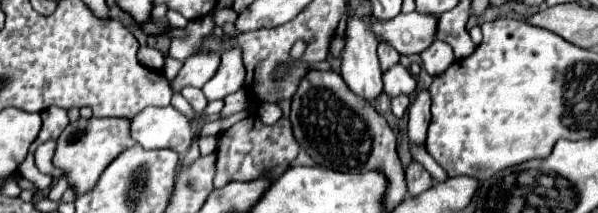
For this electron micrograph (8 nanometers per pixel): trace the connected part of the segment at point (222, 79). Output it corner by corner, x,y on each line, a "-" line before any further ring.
235,43
235,47
231,51
223,53
221,65
219,65
217,73
211,77
211,81
205,83
203,93
205,93
207,101
225,99
227,95
239,91
243,87
243,81
245,81
245,65
241,61
241,49

